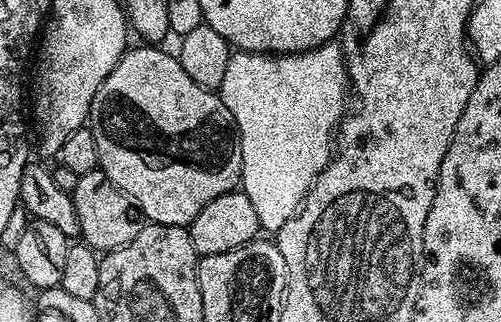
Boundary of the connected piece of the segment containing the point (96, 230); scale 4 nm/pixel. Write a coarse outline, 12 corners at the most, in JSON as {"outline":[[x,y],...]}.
{"outline":[[99,168],[72,192],[80,241],[131,244],[141,210]]}

